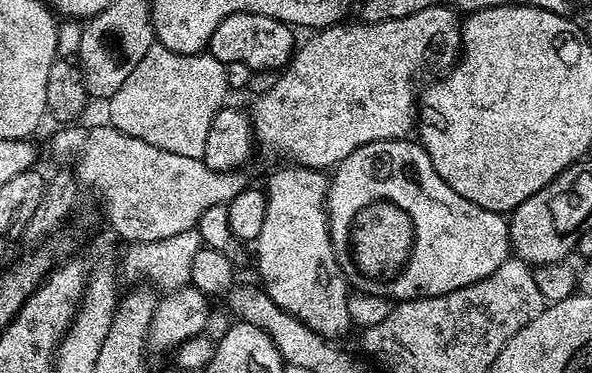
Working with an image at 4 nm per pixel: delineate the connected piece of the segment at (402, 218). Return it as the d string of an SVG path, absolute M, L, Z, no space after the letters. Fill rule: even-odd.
M413 139L368 142L368 146L352 150L352 154L333 169L329 182L326 218L330 222L330 240L335 249L346 248L346 260L354 267L354 272L345 273L346 283L359 293L382 296L391 302L452 294L452 290L488 278L492 270L511 259L507 217L484 210L484 206L476 206L456 194L456 190L436 174L436 166L432 166L432 158L428 158L421 143Z

